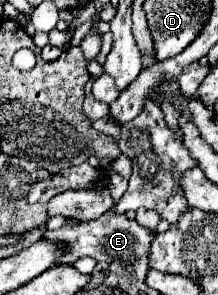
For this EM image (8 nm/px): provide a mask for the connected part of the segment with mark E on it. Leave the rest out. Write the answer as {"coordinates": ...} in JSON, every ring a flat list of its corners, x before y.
{"coordinates":[[103,214,97,220,91,222,81,222,73,228,65,226,55,232,45,232,45,238,65,242,67,252,61,256,61,264,73,264,81,256,91,256,97,262,121,262,121,264,135,264,137,256,147,256,149,246,155,238,155,232,149,228,141,228,135,220,127,220,127,216,117,216,117,214]]}

